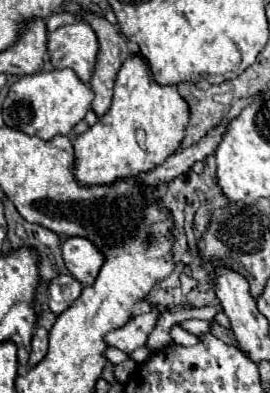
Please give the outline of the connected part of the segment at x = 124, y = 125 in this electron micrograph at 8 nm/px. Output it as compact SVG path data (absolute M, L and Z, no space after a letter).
M129 55L127 61L121 65L117 79L115 79L115 93L111 109L93 125L89 127L77 141L75 141L75 177L83 185L105 185L117 179L137 177L161 165L171 153L177 151L181 139L185 135L185 127L189 123L189 105L179 95L175 85L159 85L149 65L141 55Z

